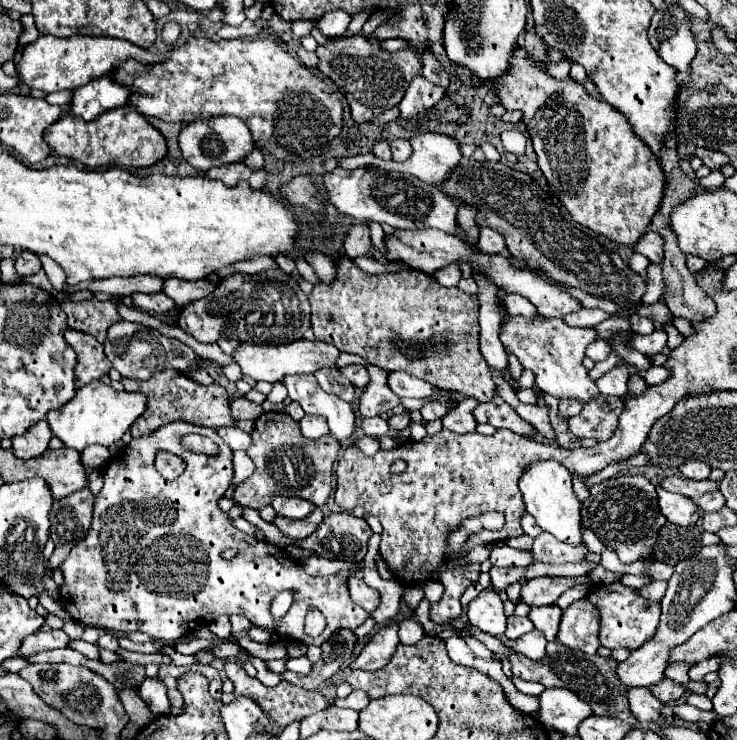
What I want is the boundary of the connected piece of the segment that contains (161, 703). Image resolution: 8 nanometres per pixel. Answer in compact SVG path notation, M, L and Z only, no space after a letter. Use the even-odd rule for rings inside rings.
M145 678L141 684L141 700L147 702L149 710L157 716L167 716L171 706L167 700L167 688L159 678Z

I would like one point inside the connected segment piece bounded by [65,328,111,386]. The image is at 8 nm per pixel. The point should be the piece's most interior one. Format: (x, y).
(92, 363)

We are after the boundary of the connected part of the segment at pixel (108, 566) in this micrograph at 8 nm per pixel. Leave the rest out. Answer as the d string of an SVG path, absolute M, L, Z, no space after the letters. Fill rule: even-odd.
M171 422L155 430L153 434L135 438L129 446L125 446L103 470L103 490L95 498L95 512L93 524L87 536L73 546L67 560L61 564L63 570L63 584L61 584L61 604L73 616L73 620L83 622L85 626L97 628L111 628L111 630L125 630L125 632L147 632L153 638L175 640L193 632L209 622L213 622L221 614L241 614L253 624L261 628L269 628L279 632L281 636L289 636L293 640L301 640L305 644L321 646L335 630L339 628L357 628L369 616L363 608L355 606L349 598L347 584L343 578L325 576L315 578L303 572L299 562L293 562L281 548L265 544L257 538L251 538L237 528L231 526L225 512L219 510L217 500L225 494L233 480L233 452L227 444L217 436L215 428L195 426L189 422ZM181 434L201 434L211 438L219 454L195 454L187 452L181 446ZM157 450L173 452L183 458L185 472L175 480L163 480L163 476L155 468L155 454ZM225 550L237 550L237 556L227 560L221 554ZM293 588L295 602L291 604L289 612L283 620L275 620L269 612L271 600L277 592ZM315 606L327 618L327 626L321 636L311 638L305 634L305 614Z

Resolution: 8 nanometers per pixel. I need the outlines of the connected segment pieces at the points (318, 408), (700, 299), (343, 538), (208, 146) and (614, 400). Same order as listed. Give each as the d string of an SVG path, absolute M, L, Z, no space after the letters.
M299 374L299 376L285 376L283 384L289 390L289 398L297 400L305 414L317 414L327 418L329 430L337 440L347 440L353 436L357 428L357 416L349 402L341 400L339 396L325 394L313 374Z
M661 228L659 234L665 240L665 258L663 258L663 278L665 278L665 304L677 318L685 318L689 322L703 322L717 312L717 304L707 296L695 282L695 276L685 266L685 254L675 244L675 232L671 228Z
M337 512L325 516L319 528L307 540L299 540L297 544L301 548L313 550L317 556L361 562L371 534L373 530L365 518L357 518L349 512Z
M215 116L209 120L195 120L183 126L179 134L179 148L183 158L193 168L207 172L213 166L223 166L243 160L255 148L255 142L251 140L251 132L247 124L243 124L243 120L239 120L237 116Z
M595 396L595 400L589 400L581 414L567 418L569 432L575 438L595 438L595 440L607 440L613 436L617 428L617 418L623 412L625 404L617 396Z

